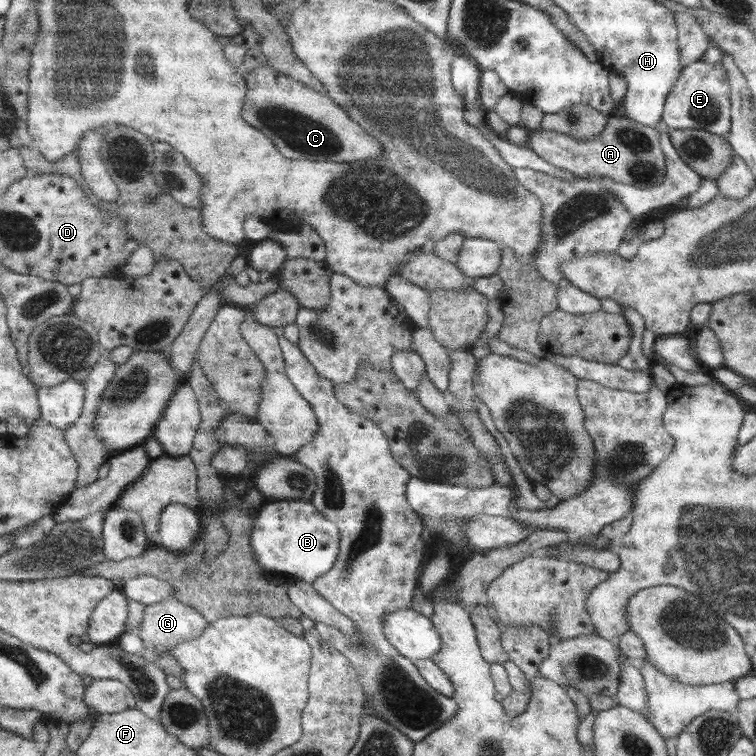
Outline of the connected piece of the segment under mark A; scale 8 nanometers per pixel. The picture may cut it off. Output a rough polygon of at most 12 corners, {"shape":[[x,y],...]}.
{"shape":[[610,114],[594,139],[528,132],[526,145],[578,177],[660,184],[660,132]]}

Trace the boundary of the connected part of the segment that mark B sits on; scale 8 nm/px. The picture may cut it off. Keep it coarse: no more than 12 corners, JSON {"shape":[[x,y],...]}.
{"shape":[[266,501],[250,543],[262,567],[312,583],[338,527],[311,501]]}

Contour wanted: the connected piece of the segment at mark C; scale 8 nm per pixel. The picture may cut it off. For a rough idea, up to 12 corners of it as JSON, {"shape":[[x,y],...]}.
{"shape":[[266,64],[244,71],[242,118],[282,156],[378,160],[346,111]]}

